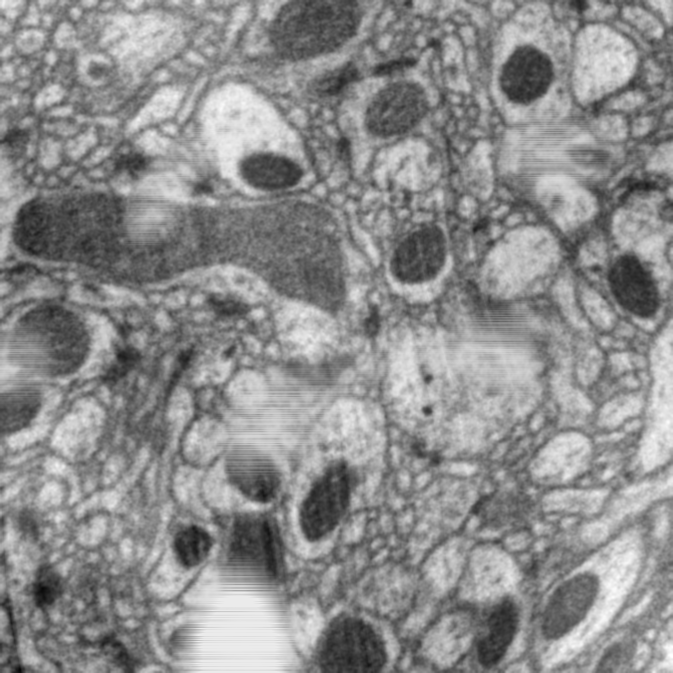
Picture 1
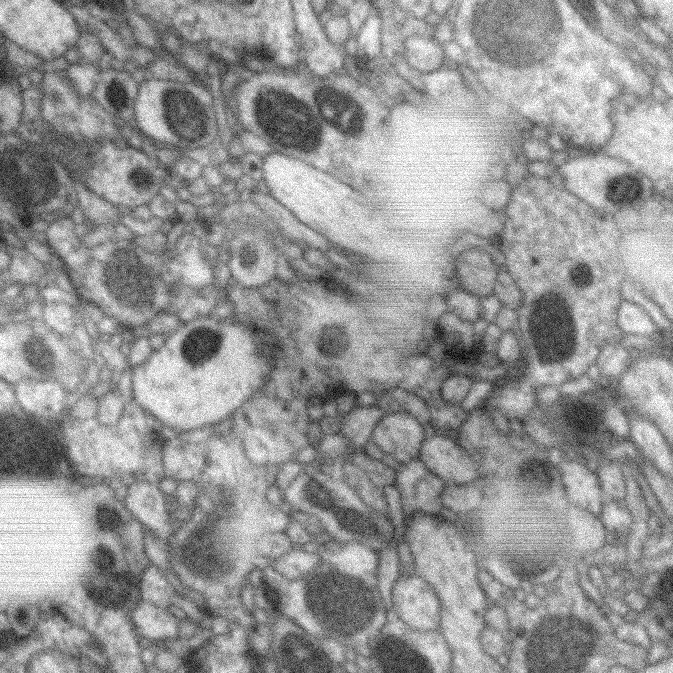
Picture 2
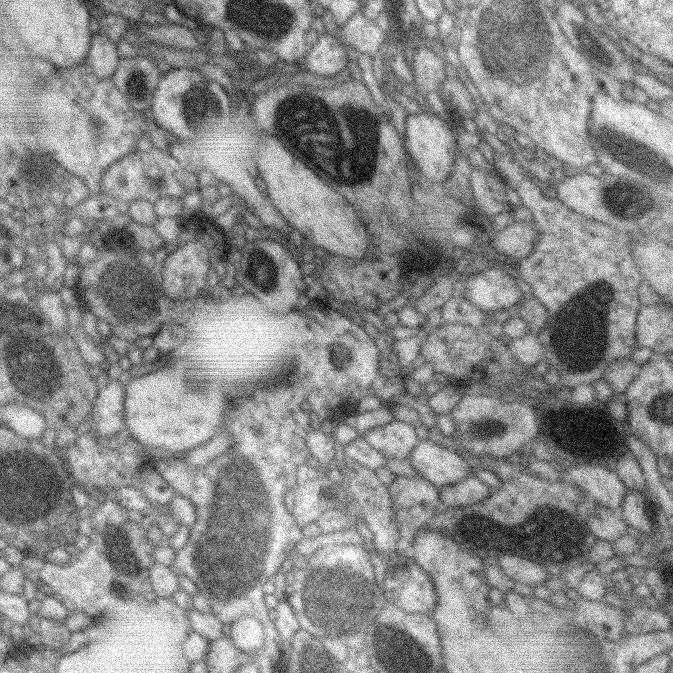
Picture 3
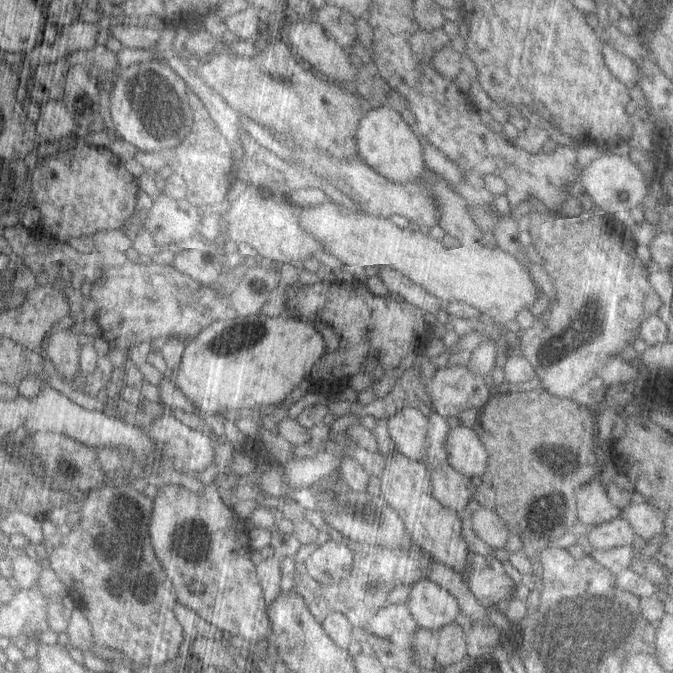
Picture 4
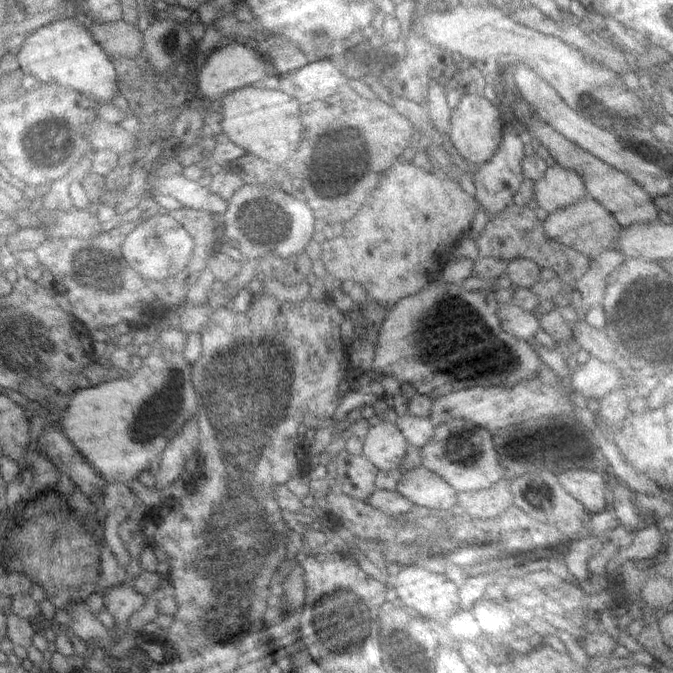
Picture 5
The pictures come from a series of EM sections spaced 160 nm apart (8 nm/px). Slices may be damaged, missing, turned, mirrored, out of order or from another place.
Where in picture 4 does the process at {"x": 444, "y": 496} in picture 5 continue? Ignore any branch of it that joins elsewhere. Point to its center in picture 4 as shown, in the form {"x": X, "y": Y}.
{"x": 464, "y": 451}

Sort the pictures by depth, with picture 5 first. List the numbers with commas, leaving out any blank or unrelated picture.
5, 1, 3, 2, 4

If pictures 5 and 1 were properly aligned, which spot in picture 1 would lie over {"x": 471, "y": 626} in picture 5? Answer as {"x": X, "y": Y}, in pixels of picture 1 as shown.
{"x": 47, "y": 473}

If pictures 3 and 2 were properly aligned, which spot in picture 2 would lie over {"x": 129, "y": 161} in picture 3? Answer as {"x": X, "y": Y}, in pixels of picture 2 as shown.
{"x": 122, "y": 163}

